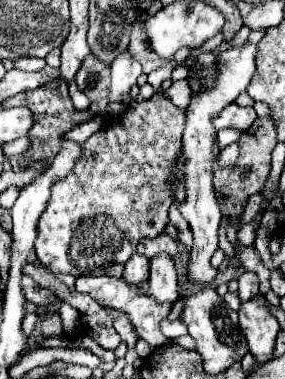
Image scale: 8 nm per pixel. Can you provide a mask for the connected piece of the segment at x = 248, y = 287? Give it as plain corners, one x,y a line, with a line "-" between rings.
245,272
238,278
238,295
241,302
247,302
259,292
258,277
253,272

